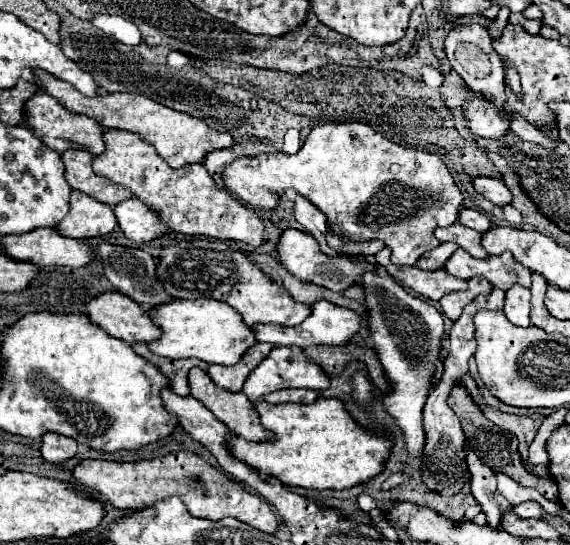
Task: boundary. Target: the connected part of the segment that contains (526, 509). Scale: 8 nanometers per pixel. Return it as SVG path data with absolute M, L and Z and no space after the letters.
M528 501L528 503L520 503L520 505L512 507L512 513L516 513L520 519L540 519L544 511L538 503Z

